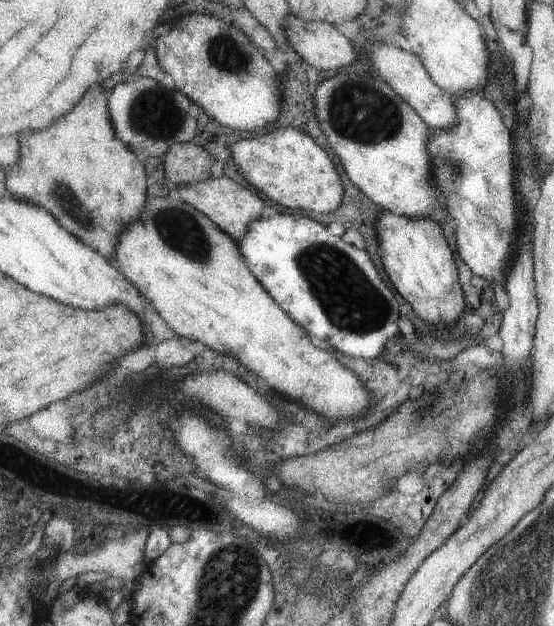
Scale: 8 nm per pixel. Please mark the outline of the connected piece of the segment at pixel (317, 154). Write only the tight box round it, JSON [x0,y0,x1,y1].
[232,128,344,214]

